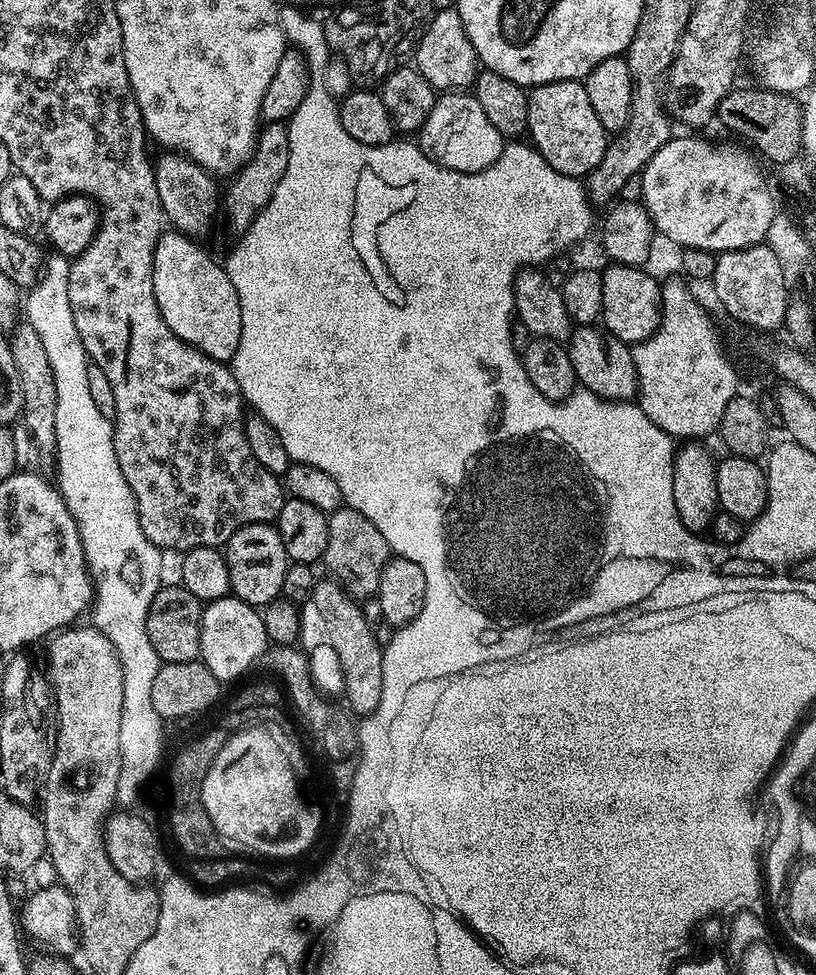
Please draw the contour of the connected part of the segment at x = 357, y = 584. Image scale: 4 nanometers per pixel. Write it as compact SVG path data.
M347 506L339 508L337 512L328 516L328 537L326 538L326 550L324 551L323 567L328 567L328 572L333 581L339 584L341 588L352 598L372 598L375 597L382 572L390 559L390 549L386 538L382 538L382 530L370 522L370 518L362 518L358 510Z

